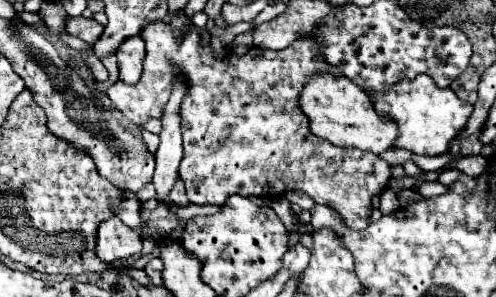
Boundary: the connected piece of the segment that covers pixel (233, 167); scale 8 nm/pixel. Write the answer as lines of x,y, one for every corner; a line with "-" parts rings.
154,20
154,22
148,22
148,24
142,28
140,38
146,42
144,74
142,74
140,82
138,82
136,86
126,86
126,84
122,84
122,82
116,82
116,84
112,84
112,86
108,88
106,94
108,94
108,98
112,100
112,104
114,104
128,120
132,120
134,124
146,124
146,122
152,120
152,118
156,118
156,120
162,118
164,106
166,106
166,102
168,102
168,98
170,98
170,94
172,94
174,82
176,82
178,78
182,78
182,80
186,82
186,94
184,94
182,104
180,104
180,118
182,118
180,128
182,128
182,136
184,136
184,158
182,158
182,162
180,162
180,178
182,178
182,182
186,184
186,194
188,194
188,198
190,198
192,204
218,204
218,206
220,206
220,204
224,204
232,194
240,194
240,196
246,196
246,198
248,198
248,196
260,196
260,198
272,200
272,198
284,196
284,194
290,192
290,190
302,190
304,194
308,194
310,198
314,198
318,204
328,204
328,206
332,206
332,208
346,220
348,226
354,226
354,230
364,230
364,228
368,226
370,198
372,198
372,196
378,196
378,194
388,186
388,182
390,182
390,178
392,178
392,166
390,166
386,160
382,160
380,156
376,156
376,154
362,154
362,152
358,152
358,150
342,150
342,148
338,148
338,146
334,146
334,144
330,144
330,142
326,142
326,140
322,140
322,138
318,138
318,136
312,134
312,130
310,130
310,120
308,120
308,116
306,116
306,114
302,112
302,108
300,108
300,92
302,92
304,84
306,84
312,76
316,76
316,74
320,74
320,72
328,72
328,74
332,74
332,76
342,76
340,66
332,66
332,64
328,64
328,62
322,58
322,52
318,52
320,44
316,42
316,38
301,38
292,43
292,46
284,48
284,50
268,50
268,56
264,56
260,48
250,48
250,50
246,52
246,56
238,56
238,54
216,56
214,50
212,50
212,46
202,42
202,32
200,32
200,28
194,26
194,24
190,24
190,26
188,26
186,30
182,30
180,34
174,34
174,32
172,32
172,26
170,26
168,22
164,22
164,20

